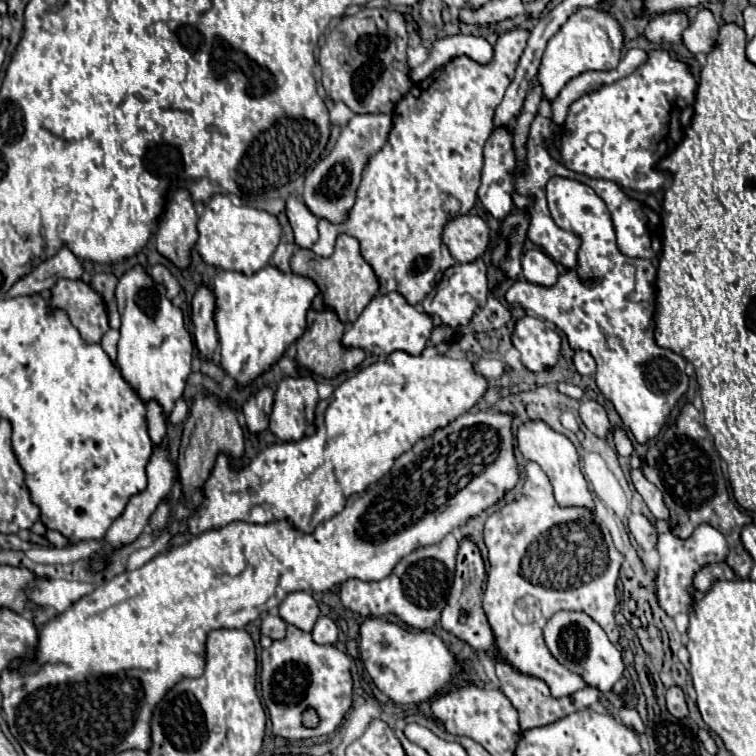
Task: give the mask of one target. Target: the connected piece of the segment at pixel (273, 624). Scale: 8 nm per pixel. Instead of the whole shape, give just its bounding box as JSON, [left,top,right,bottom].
[261,616,287,640]

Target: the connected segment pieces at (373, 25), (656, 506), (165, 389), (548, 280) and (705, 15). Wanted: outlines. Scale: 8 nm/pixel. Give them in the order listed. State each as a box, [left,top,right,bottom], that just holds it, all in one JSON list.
[[319,8,413,114],[631,470,669,520],[115,264,195,414],[523,248,559,286],[683,10,717,54]]

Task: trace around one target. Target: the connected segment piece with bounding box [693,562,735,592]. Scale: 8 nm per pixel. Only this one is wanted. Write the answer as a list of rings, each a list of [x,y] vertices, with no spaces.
[[[725,562],[707,564],[707,566],[703,566],[703,568],[695,574],[695,578],[693,578],[693,588],[695,588],[697,592],[707,592],[715,580],[733,580],[733,578],[735,578],[735,574],[733,574],[733,570],[731,570]]]

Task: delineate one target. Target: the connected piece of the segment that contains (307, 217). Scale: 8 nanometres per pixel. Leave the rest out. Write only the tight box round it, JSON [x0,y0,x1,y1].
[287,194,319,248]

